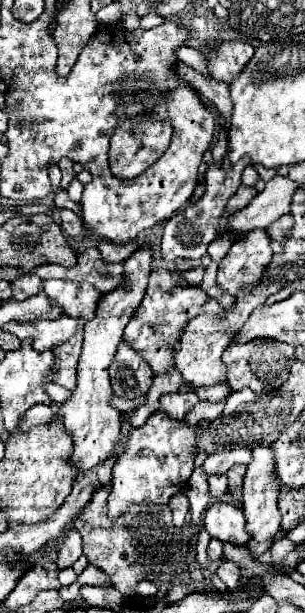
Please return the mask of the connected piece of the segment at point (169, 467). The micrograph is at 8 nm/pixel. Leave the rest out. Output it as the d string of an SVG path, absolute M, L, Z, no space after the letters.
M155 412L149 416L145 426L133 428L131 438L127 440L125 452L117 458L113 468L113 488L109 494L109 518L117 520L119 514L129 504L167 504L173 494L185 490L193 474L193 454L195 454L195 436L183 420L173 420L167 414Z

